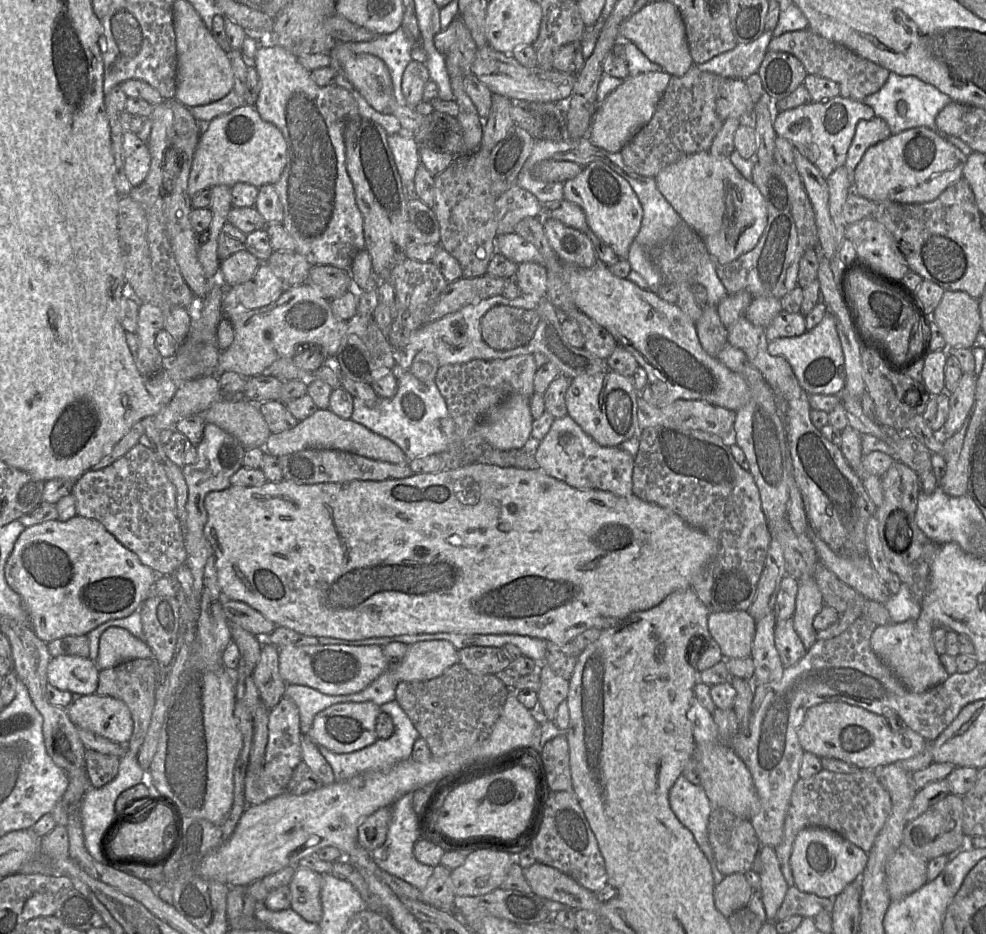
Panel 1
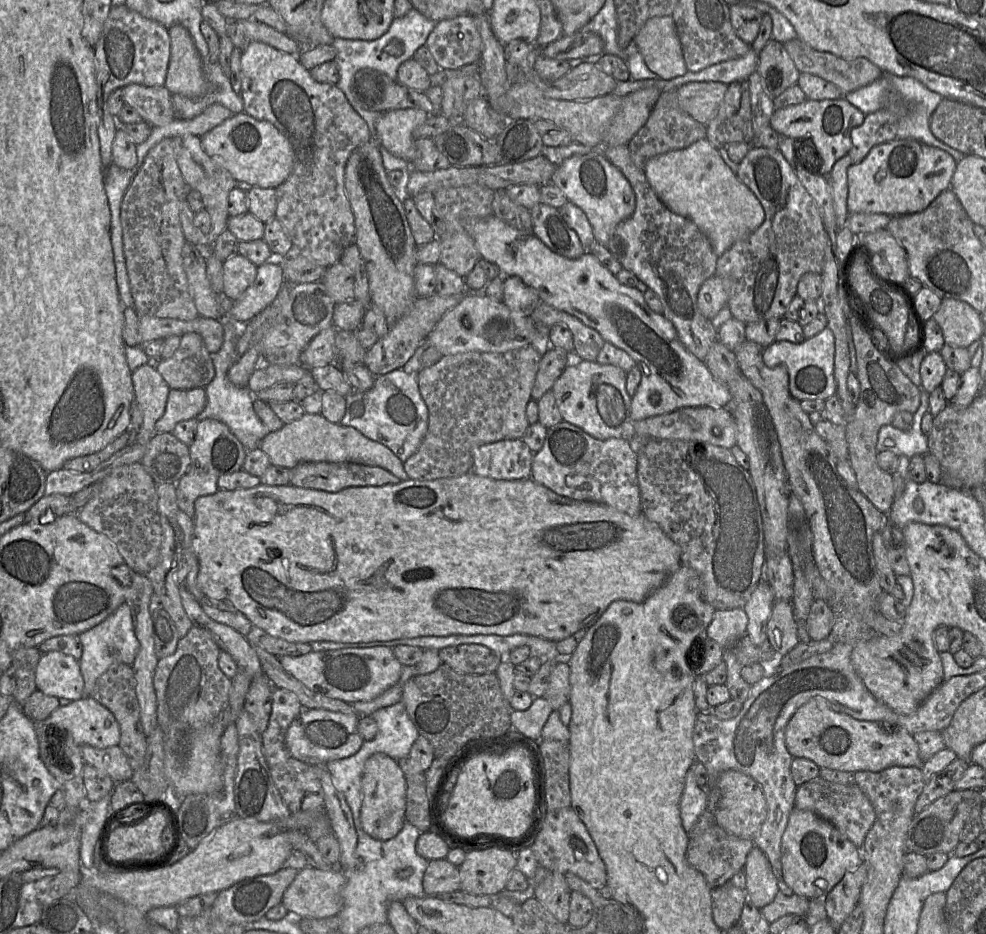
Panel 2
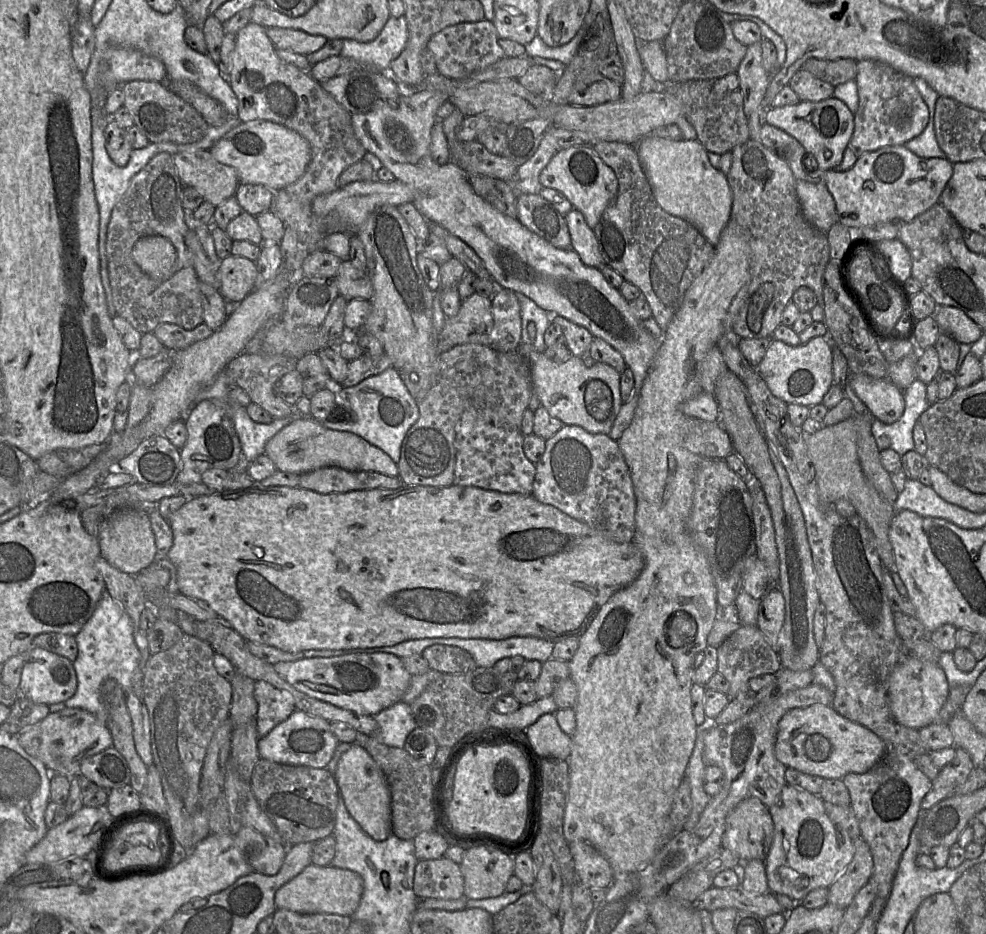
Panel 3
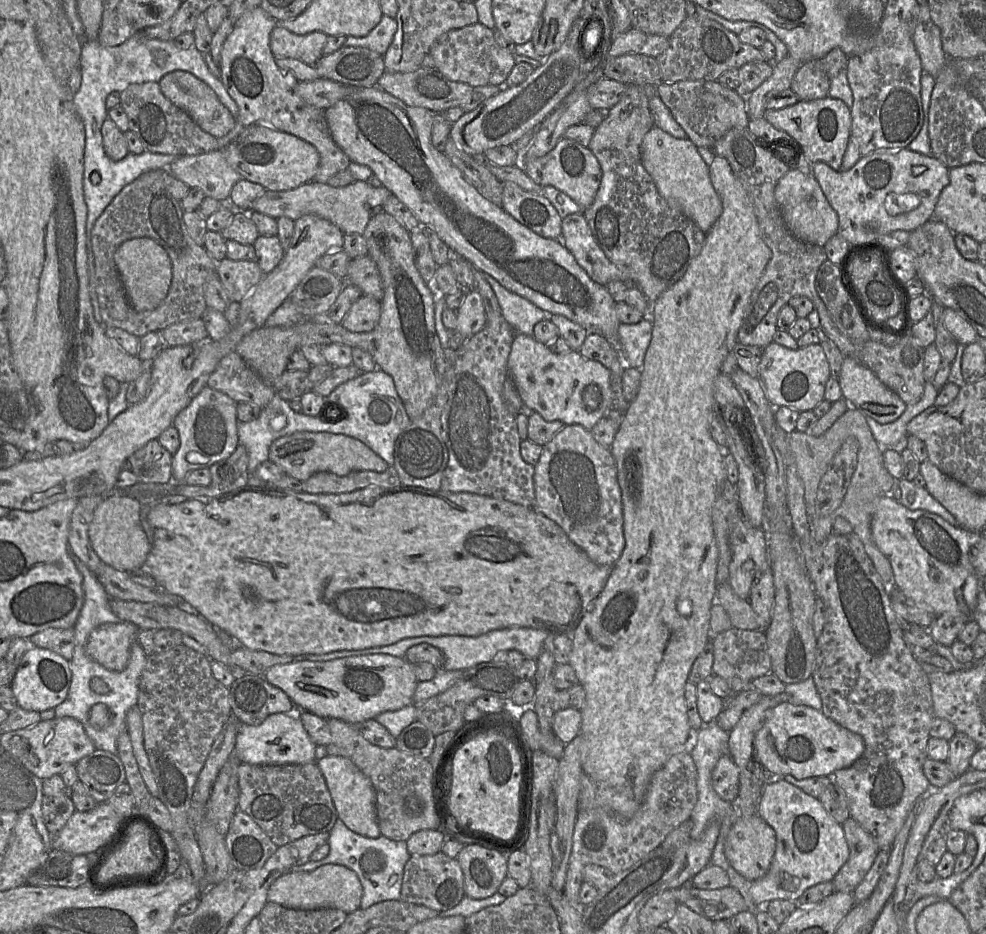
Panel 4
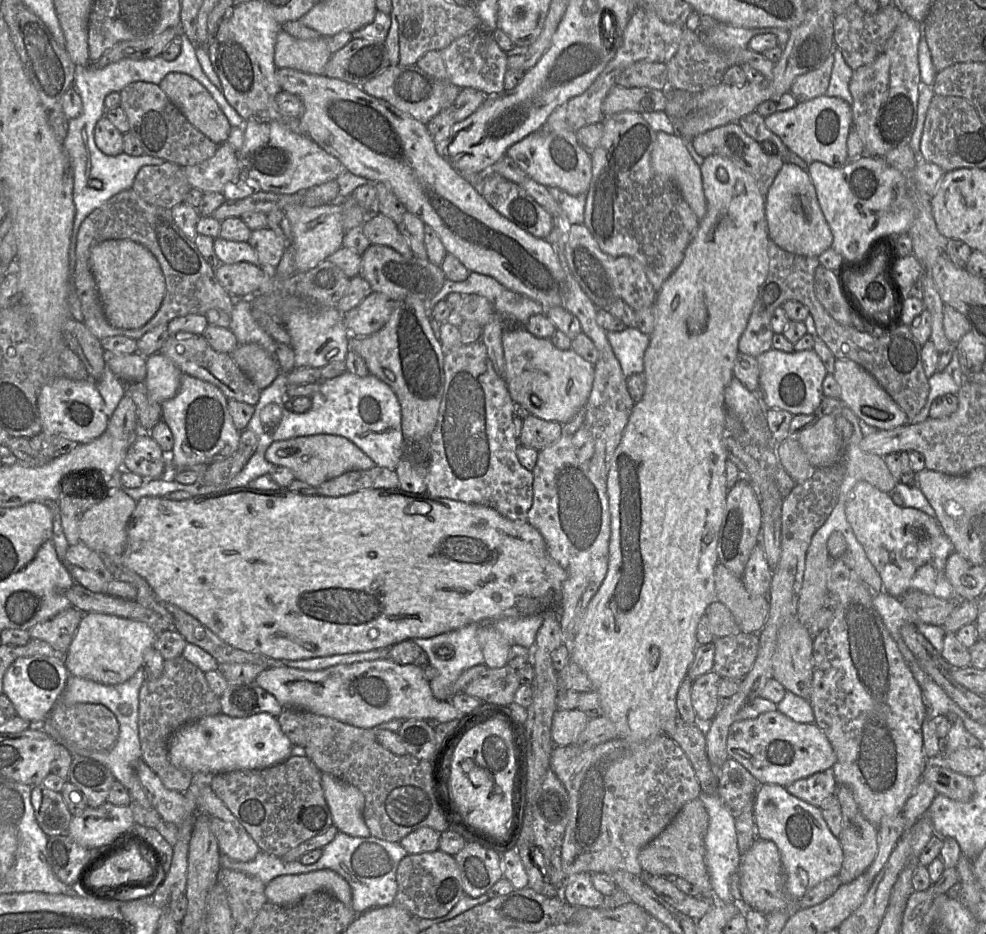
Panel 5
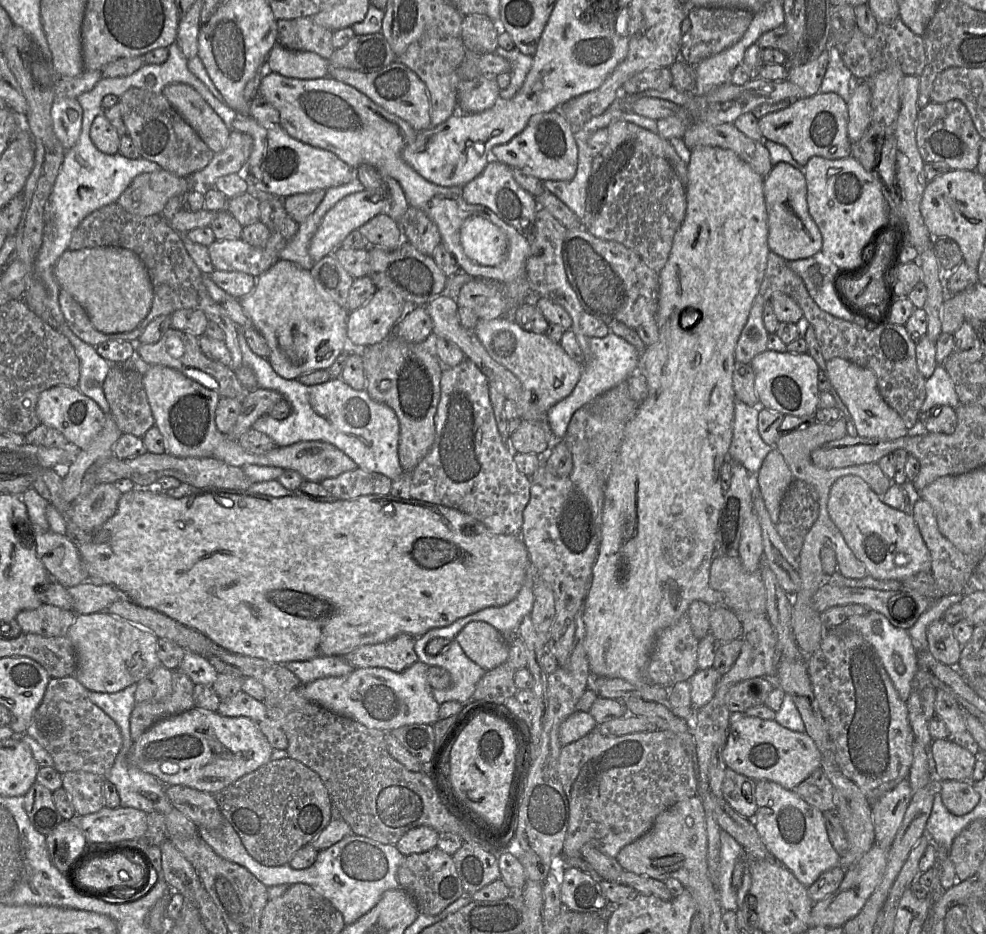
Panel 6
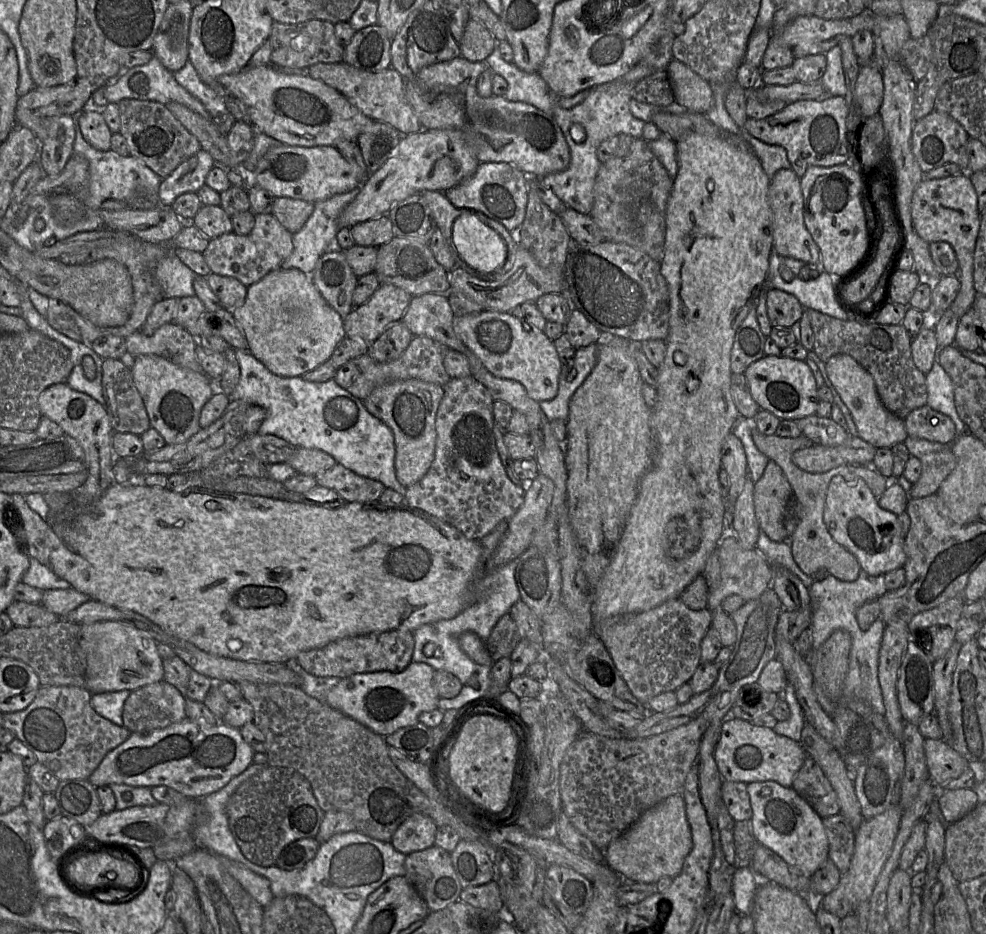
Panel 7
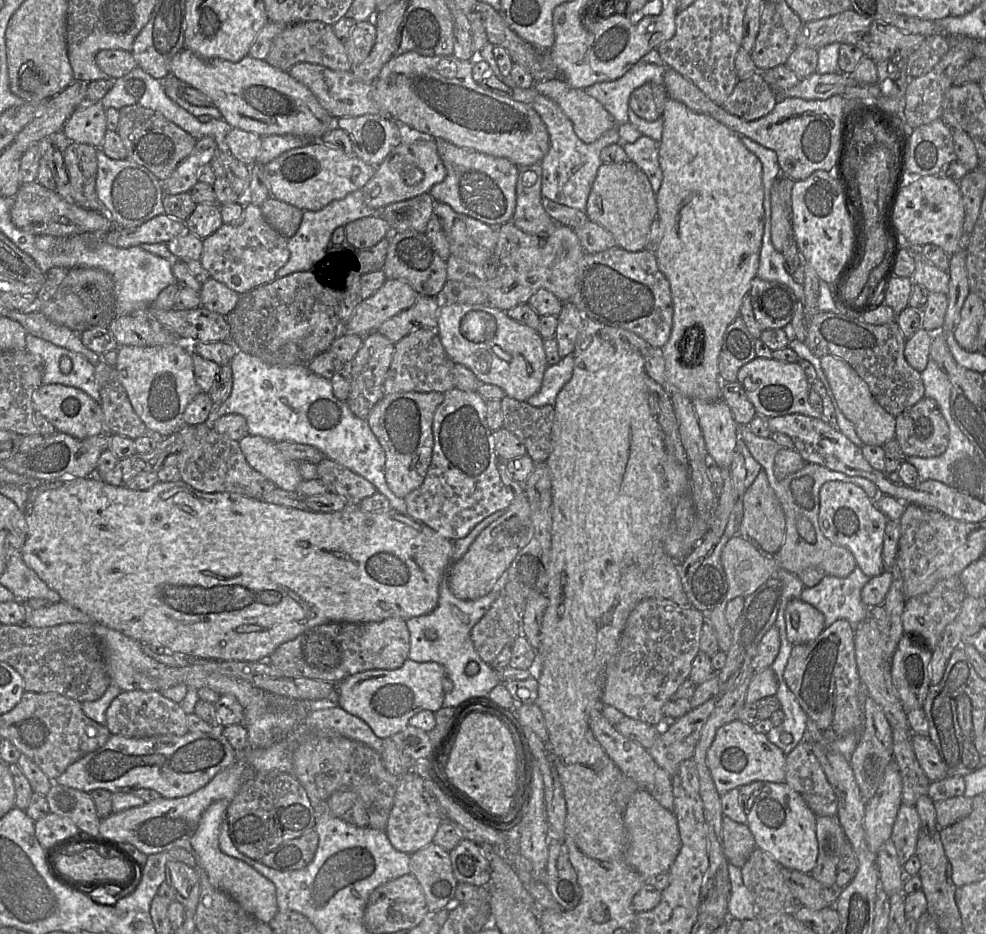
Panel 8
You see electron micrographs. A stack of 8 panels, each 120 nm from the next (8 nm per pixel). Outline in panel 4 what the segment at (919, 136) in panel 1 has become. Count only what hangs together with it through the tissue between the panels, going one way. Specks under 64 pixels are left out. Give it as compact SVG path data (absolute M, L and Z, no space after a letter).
M908 147L881 149L861 157L847 171L835 171L823 162L812 164L812 174L838 216L838 234L847 242L860 243L878 239L895 230L913 231L935 218L934 210L943 188L949 184L949 168L933 156L925 156Z

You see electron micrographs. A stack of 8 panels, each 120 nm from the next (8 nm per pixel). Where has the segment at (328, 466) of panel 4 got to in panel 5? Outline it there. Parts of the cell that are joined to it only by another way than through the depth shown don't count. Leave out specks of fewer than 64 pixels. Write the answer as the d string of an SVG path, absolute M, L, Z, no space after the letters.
M329 434L302 436L273 442L265 452L265 459L275 466L290 469L296 480L315 488L346 472L375 467L375 463L351 441L342 436Z

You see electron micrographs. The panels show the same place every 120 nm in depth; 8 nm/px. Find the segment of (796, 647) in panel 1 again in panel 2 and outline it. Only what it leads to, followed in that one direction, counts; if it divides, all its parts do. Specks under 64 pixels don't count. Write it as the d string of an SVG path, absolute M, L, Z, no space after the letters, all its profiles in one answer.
M775 599L767 624L767 637L771 647L780 656L786 655L800 643L798 624L790 602Z

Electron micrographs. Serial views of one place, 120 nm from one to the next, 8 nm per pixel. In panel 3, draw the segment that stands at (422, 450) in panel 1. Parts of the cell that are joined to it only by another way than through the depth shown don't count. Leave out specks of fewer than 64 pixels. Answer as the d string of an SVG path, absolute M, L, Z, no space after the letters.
M393 367L370 376L355 386L337 388L337 405L339 408L332 418L321 422L326 428L356 434L384 451L396 464L399 462L401 443L409 428L418 420L419 407Z

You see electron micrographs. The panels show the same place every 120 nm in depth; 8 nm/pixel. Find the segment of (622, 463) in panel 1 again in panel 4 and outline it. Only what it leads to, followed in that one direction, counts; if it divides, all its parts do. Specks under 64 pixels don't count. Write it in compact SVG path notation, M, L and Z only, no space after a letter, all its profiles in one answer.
M564 425L553 439L543 446L534 466L534 504L532 509L559 525L568 538L596 564L613 566L625 547L621 489L617 466L610 451L600 445L591 432L581 425Z

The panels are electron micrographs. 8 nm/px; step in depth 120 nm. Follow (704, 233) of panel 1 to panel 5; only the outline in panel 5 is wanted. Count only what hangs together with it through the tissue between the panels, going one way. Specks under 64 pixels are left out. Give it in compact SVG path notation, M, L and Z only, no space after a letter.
M657 132L651 152L653 171L663 180L673 183L698 220L707 212L700 166L694 161L678 134Z

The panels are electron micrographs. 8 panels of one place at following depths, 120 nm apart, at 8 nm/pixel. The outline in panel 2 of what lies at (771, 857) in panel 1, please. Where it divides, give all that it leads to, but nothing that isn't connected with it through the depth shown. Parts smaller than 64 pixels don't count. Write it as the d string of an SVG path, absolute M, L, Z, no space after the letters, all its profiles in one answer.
M755 846L749 852L743 872L748 901L759 910L770 904L778 894L779 886L768 858L760 848Z

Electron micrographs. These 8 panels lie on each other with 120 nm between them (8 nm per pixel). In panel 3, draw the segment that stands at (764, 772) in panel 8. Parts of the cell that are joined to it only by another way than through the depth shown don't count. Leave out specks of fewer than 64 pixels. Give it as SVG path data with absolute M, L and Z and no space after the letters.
M820 703L789 710L779 721L775 755L786 767L824 779L842 779L849 773L866 773L885 754L885 744L868 728Z

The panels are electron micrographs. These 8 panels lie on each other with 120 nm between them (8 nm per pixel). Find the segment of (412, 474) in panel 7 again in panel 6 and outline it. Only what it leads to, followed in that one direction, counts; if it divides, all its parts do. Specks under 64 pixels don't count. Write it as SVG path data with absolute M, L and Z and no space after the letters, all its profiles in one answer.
M391 333L377 344L357 349L362 356L366 392L373 401L389 406L398 418L398 458L403 472L411 473L415 469L429 452L435 438L434 418L441 396L441 377L445 369L435 355L436 339L436 335L430 334L423 342L411 343Z

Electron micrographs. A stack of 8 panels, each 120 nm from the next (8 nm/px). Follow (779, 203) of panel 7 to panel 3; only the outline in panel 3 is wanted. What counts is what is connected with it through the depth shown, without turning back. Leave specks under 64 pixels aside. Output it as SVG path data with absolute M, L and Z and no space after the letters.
M795 181L795 189L801 213L816 229L827 231L838 222L835 201L824 182Z

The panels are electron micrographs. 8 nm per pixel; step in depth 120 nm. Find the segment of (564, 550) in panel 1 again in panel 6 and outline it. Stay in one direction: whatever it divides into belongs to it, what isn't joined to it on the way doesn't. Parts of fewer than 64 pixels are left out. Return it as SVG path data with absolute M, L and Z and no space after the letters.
M134 488L133 490L121 495L115 514L109 518L99 529L91 533L91 540L78 547L82 561L84 562L88 573L89 580L86 582L112 585L120 590L123 595L134 604L143 608L156 610L178 623L197 630L206 635L213 643L224 648L225 650L249 657L264 659L273 663L286 664L292 661L305 661L321 656L340 656L348 654L354 649L364 646L383 643L401 634L409 634L415 638L425 634L433 628L446 627L456 620L478 612L488 607L500 607L512 601L521 590L531 568L528 551L519 534L501 535L491 532L480 521L463 513L459 510L436 505L421 500L408 498L401 499L397 497L366 495L351 500L335 500L332 502L315 502L298 497L297 495L285 497L271 497L251 493L247 490L218 490L211 488L192 489L191 493L182 498L172 498L164 491L158 491L151 488Z

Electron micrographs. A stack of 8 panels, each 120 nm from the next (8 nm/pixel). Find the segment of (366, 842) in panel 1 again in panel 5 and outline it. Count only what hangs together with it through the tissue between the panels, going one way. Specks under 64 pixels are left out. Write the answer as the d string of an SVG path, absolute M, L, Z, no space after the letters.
M325 772L321 774L321 785L332 816L332 824L338 831L354 837L371 836L363 819L363 793L357 787Z

